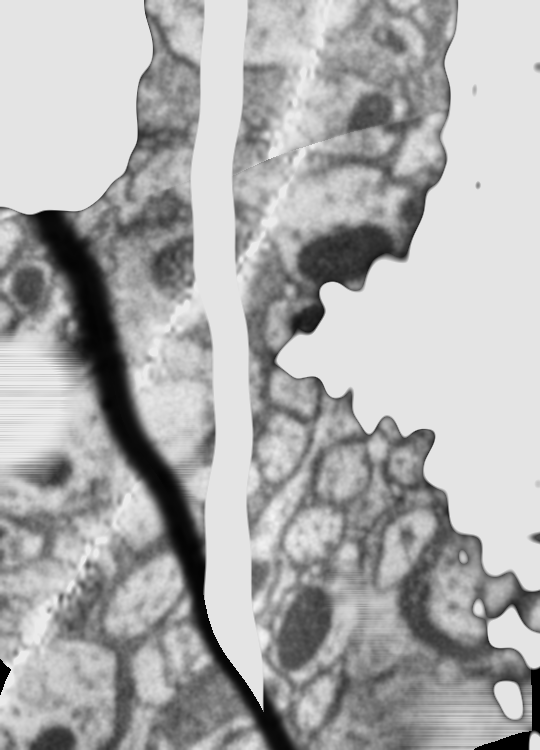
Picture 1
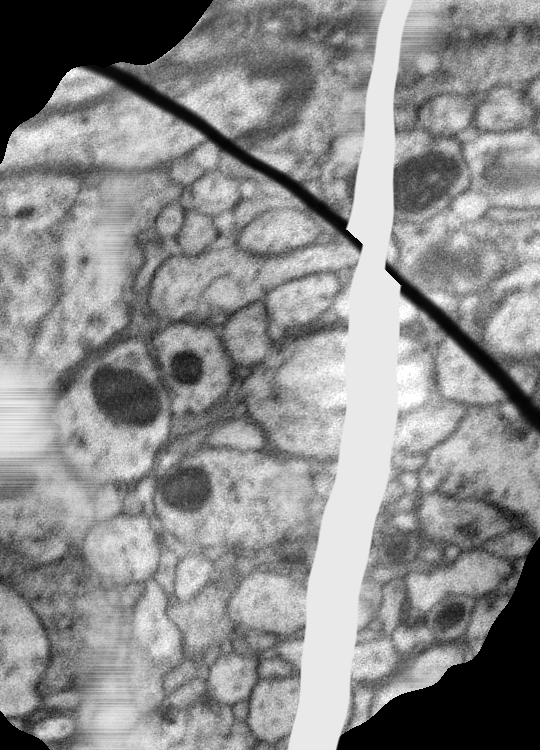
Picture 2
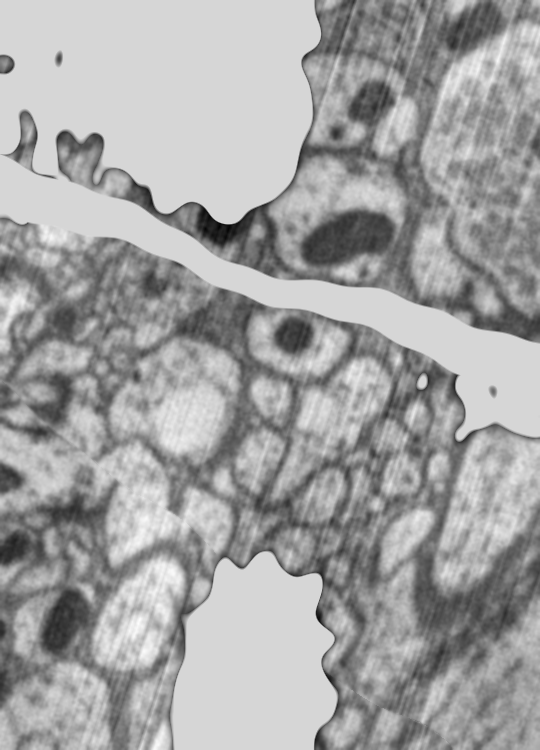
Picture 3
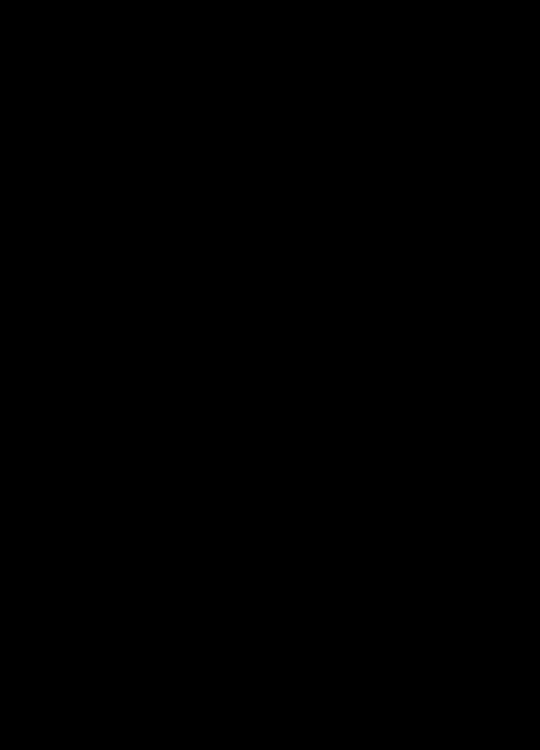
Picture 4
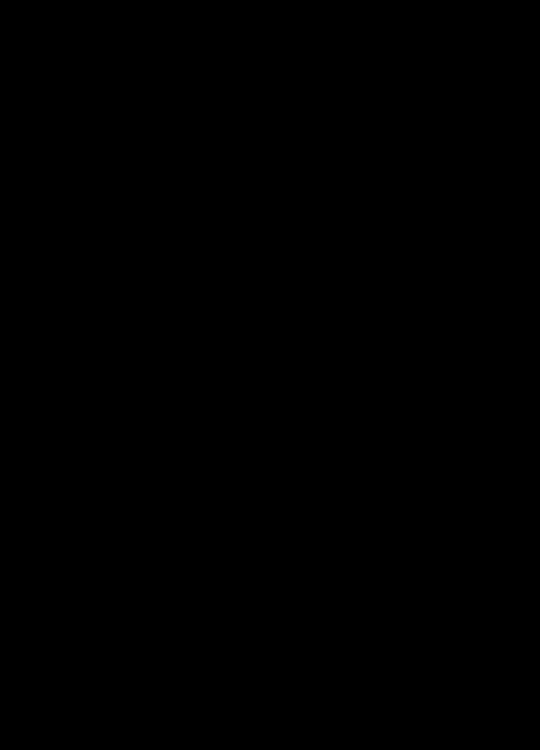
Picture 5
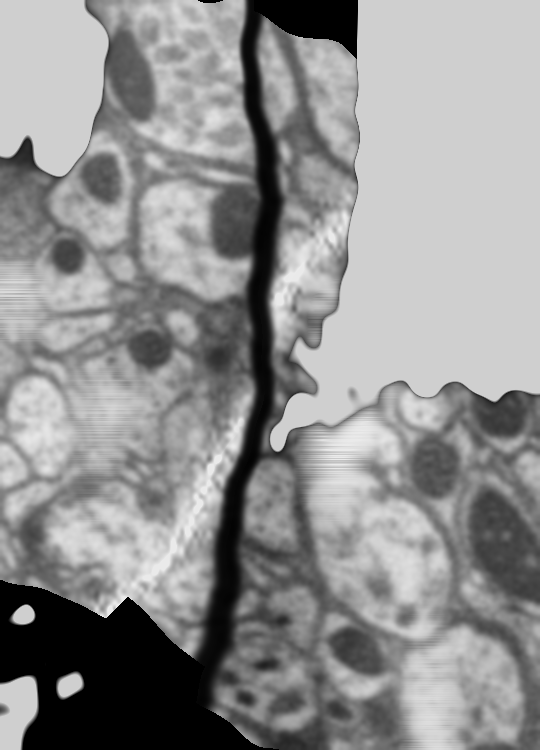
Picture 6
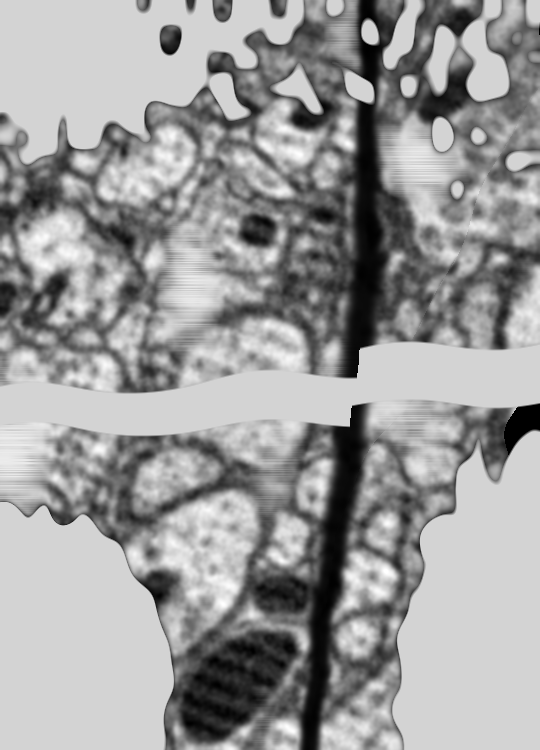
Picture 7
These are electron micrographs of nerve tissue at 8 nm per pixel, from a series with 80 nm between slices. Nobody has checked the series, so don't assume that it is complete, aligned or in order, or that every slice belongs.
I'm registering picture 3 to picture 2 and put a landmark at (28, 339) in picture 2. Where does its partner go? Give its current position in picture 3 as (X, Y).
(454, 200)

